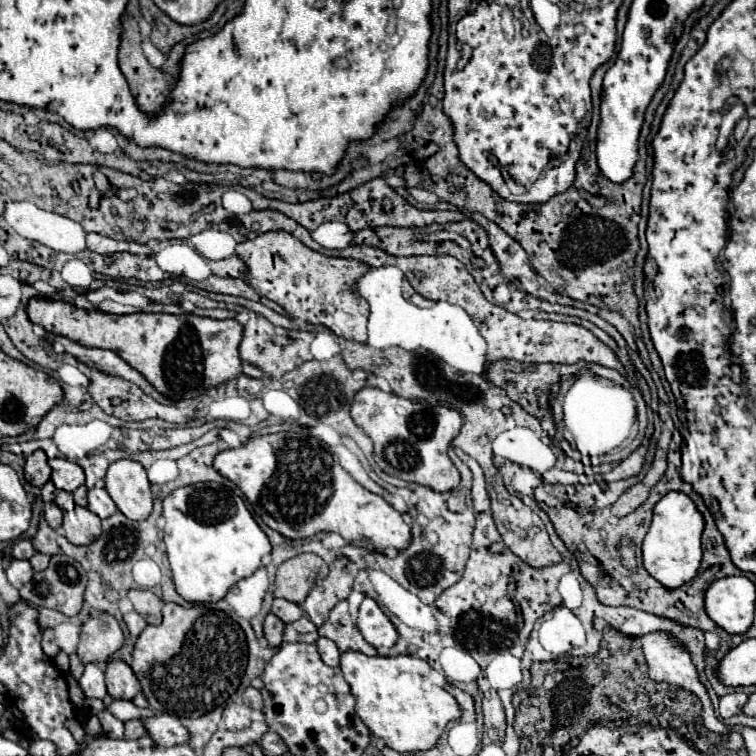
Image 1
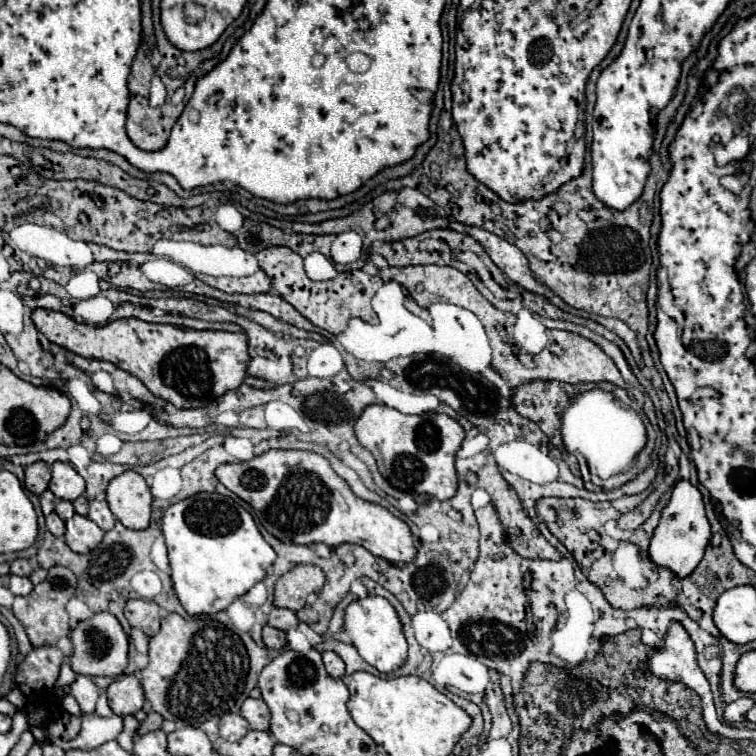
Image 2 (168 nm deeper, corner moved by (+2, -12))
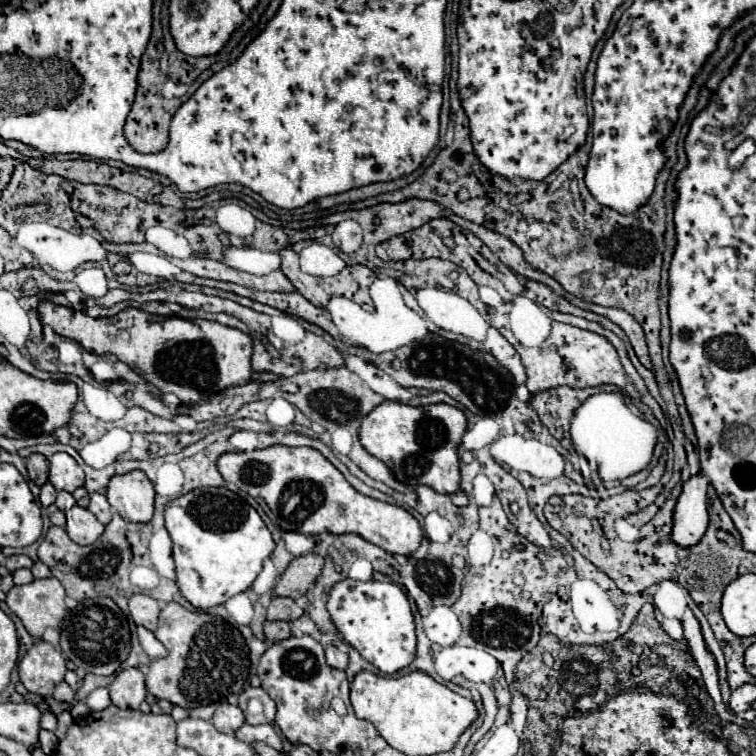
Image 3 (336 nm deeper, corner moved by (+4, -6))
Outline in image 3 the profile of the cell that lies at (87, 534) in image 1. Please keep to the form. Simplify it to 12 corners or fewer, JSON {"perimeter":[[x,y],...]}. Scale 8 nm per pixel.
{"perimeter":[[73,506],[65,530],[81,546],[93,544],[105,526],[87,508]]}

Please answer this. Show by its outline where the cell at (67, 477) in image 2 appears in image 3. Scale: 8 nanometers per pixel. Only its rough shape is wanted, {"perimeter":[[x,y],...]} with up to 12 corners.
{"perimeter":[[67,452],[49,458],[55,490],[75,492],[85,482],[81,466]]}

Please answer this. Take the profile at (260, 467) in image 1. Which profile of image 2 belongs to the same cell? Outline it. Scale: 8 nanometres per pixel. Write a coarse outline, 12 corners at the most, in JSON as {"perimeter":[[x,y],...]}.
{"perimeter":[[269,450],[215,474],[283,542],[417,554],[327,458]]}

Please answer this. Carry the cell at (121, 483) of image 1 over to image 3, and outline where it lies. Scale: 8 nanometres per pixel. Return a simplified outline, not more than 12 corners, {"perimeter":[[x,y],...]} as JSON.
{"perimeter":[[141,470],[109,480],[107,500],[127,522],[149,522],[153,484]]}

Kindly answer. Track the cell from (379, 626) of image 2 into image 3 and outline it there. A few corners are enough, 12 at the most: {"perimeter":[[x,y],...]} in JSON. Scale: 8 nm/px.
{"perimeter":[[341,580],[327,610],[383,674],[415,658],[415,622],[391,582]]}

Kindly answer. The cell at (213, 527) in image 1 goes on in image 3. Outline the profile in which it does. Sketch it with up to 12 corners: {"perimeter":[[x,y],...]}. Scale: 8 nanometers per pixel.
{"perimeter":[[227,488],[165,506],[177,586],[207,610],[249,590],[275,542]]}

